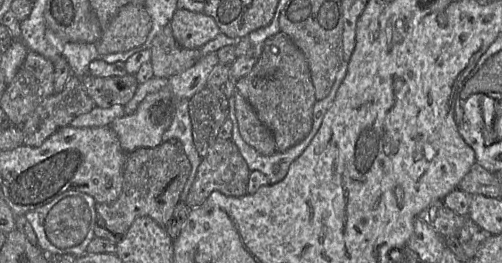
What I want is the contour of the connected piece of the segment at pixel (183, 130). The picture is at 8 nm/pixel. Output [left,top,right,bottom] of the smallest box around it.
[162,99,202,202]

